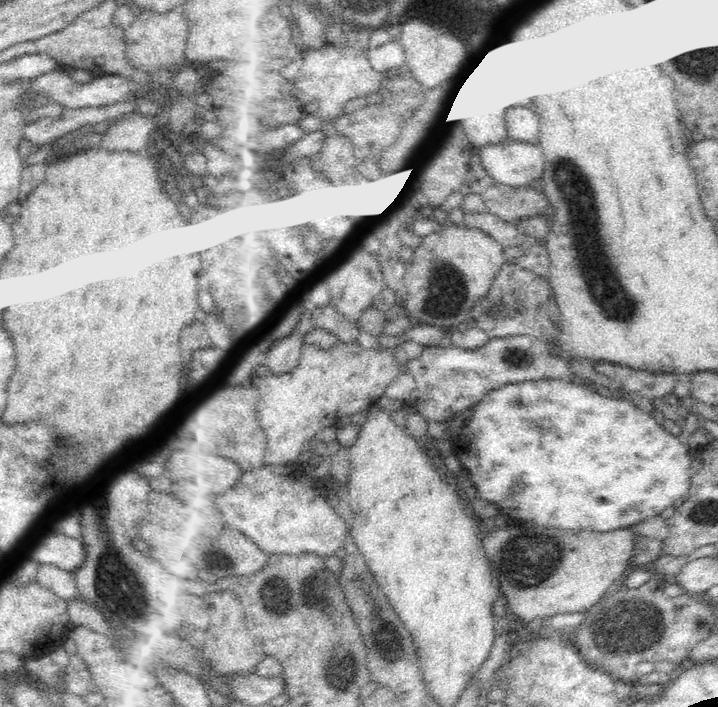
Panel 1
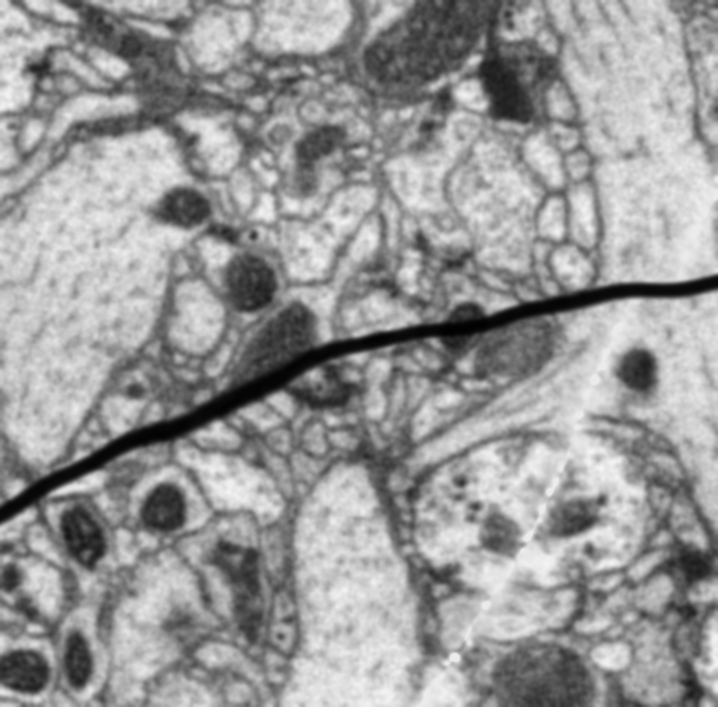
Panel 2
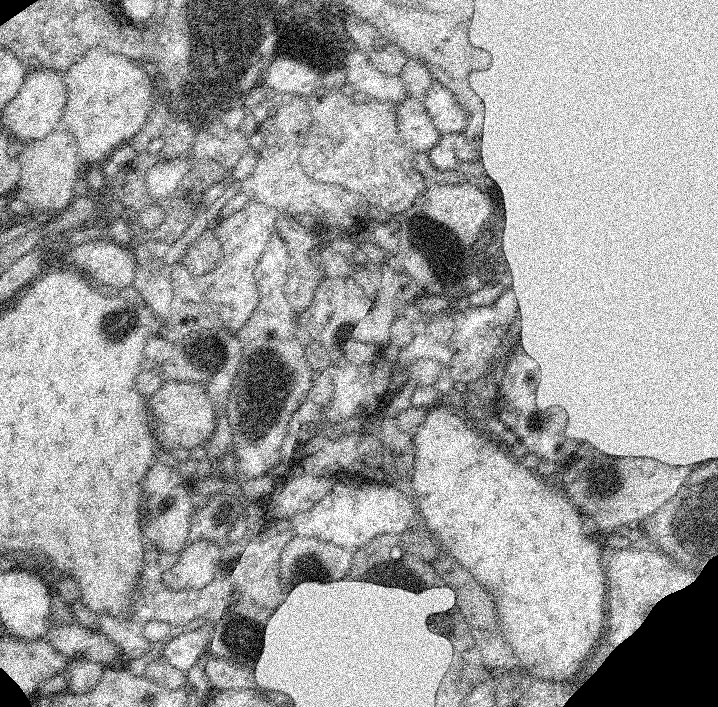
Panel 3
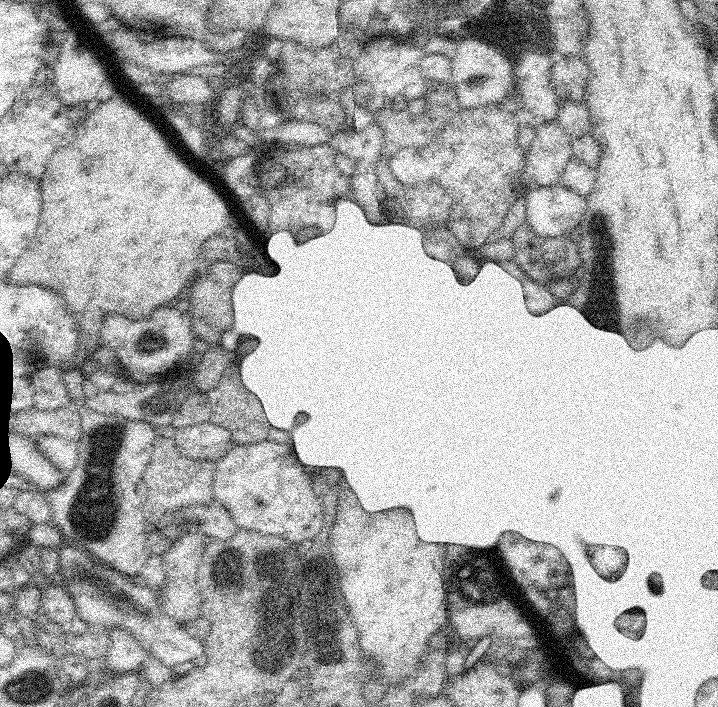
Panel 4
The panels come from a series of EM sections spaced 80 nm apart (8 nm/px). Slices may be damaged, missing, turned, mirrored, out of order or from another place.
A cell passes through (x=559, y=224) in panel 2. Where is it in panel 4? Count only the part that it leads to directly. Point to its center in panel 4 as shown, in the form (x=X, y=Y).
(x=550, y=151)

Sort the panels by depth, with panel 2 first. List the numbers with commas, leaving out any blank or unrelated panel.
2, 3, 1, 4

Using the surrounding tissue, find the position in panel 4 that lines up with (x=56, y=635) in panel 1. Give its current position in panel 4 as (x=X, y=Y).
(x=18, y=555)

